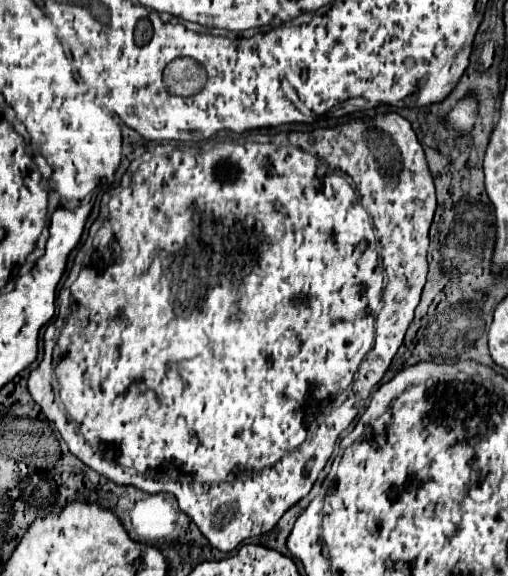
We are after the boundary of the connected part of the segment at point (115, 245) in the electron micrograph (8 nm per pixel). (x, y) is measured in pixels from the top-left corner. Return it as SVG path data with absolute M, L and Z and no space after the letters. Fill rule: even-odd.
M387 111L373 117L349 119L339 127L325 128L325 131L316 129L315 132L319 133L291 131L287 139L289 143L279 145L251 141L217 143L207 151L175 149L141 163L133 173L129 187L121 189L117 195L119 199L109 205L111 215L107 225L113 231L113 239L103 253L97 251L97 255L91 257L71 285L73 311L67 315L57 337L57 351L53 351L55 337L45 337L45 357L27 379L27 389L33 401L41 407L41 413L55 423L69 451L77 455L77 459L113 483L133 485L145 493L173 493L179 509L195 521L199 531L219 551L233 551L245 539L267 533L291 505L309 493L319 471L331 457L337 437L351 425L357 411L371 395L371 389L389 369L393 355L403 343L425 285L429 230L435 213L435 187L423 147L409 121ZM305 155L317 159L317 163L313 163L313 175L305 175L305 171L309 171L309 167L305 167ZM321 159L325 159L329 167L343 169L353 179L357 191L353 191L353 185L343 175L329 171ZM195 211L203 211L199 219L195 217Z

